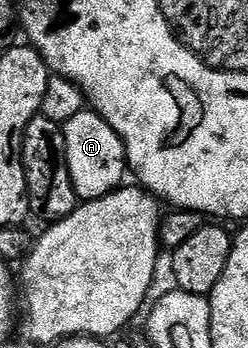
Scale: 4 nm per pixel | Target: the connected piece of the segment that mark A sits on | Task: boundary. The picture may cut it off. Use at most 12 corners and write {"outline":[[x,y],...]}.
{"outline":[[101,115],[65,121],[78,201],[126,183],[125,143]]}

